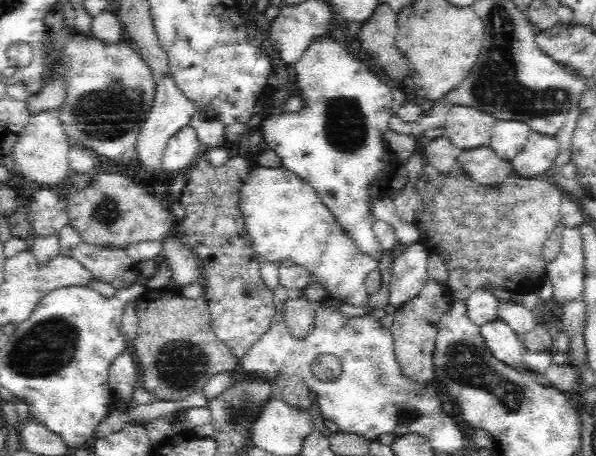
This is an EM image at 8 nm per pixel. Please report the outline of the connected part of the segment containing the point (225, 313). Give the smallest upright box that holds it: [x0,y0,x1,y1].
[180,155,276,361]

